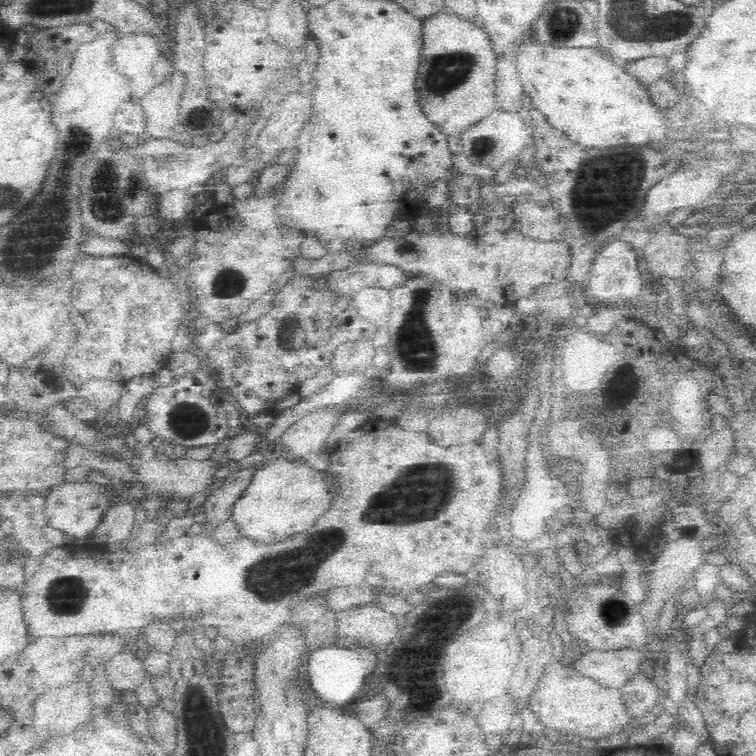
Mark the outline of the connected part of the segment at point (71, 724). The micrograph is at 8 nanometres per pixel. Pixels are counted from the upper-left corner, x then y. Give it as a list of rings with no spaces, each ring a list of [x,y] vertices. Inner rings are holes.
[[[78,676],[74,682],[64,686],[52,686],[40,694],[34,702],[34,726],[46,734],[66,734],[76,730],[90,714],[92,700],[88,682]]]

